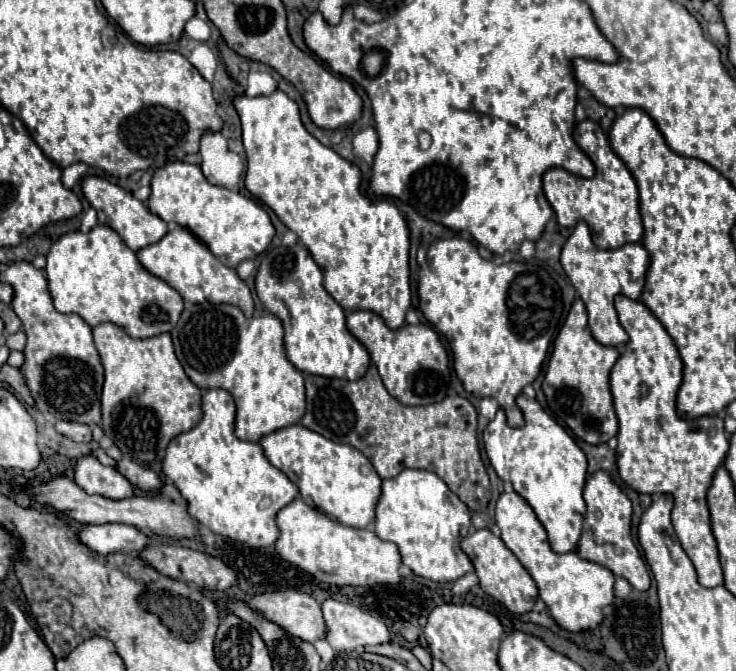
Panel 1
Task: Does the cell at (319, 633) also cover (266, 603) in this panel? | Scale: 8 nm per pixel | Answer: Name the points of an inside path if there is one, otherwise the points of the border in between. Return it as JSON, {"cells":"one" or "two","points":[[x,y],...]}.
{"cells":"one","points":[[294,616]]}

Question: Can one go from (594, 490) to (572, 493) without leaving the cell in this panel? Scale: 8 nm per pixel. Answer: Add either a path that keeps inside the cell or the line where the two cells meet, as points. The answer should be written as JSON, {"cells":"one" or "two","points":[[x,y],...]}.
{"cells":"two","points":[[575,551],[582,533],[584,520],[587,514],[587,506],[583,497],[583,491],[585,481],[587,481],[588,475]]}

